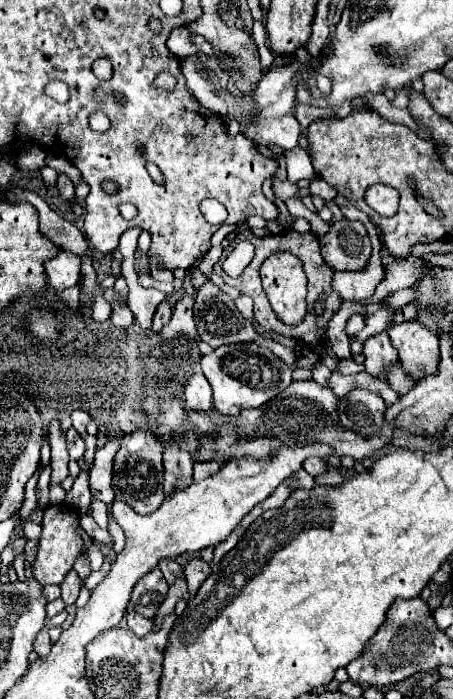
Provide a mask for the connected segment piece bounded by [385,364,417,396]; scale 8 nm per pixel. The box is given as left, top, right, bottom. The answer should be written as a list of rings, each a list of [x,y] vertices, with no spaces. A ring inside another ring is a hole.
[[[391,364],[389,368],[387,368],[387,376],[385,376],[385,382],[399,394],[399,396],[403,396],[403,394],[407,394],[409,392],[409,388],[413,388],[417,382],[415,380],[411,380],[405,372],[403,372],[403,368],[401,368],[401,364]]]

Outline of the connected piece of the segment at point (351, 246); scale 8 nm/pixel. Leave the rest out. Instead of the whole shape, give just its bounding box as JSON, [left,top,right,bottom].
[319,218,371,272]

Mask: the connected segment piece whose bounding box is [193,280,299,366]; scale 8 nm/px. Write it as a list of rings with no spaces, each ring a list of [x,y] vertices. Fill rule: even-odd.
[[[207,280],[207,282],[197,290],[193,314],[195,314],[195,324],[197,324],[197,334],[199,334],[199,338],[201,338],[203,342],[211,344],[213,348],[219,348],[219,346],[223,346],[223,344],[235,344],[235,342],[257,340],[259,344],[267,344],[267,348],[271,348],[271,350],[273,350],[285,364],[289,364],[289,366],[293,366],[293,364],[299,360],[299,356],[293,352],[293,348],[285,348],[285,346],[281,346],[281,344],[277,344],[277,342],[273,342],[273,340],[261,338],[261,336],[255,332],[253,324],[237,310],[235,302],[233,302],[225,292],[221,292],[211,280]]]

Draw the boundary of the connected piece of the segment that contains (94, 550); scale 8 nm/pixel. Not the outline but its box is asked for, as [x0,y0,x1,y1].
[89,540,103,572]

